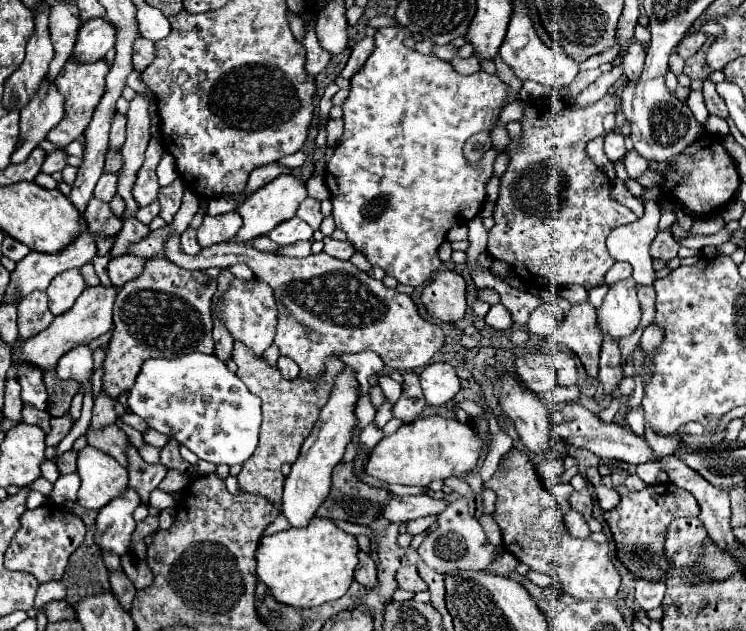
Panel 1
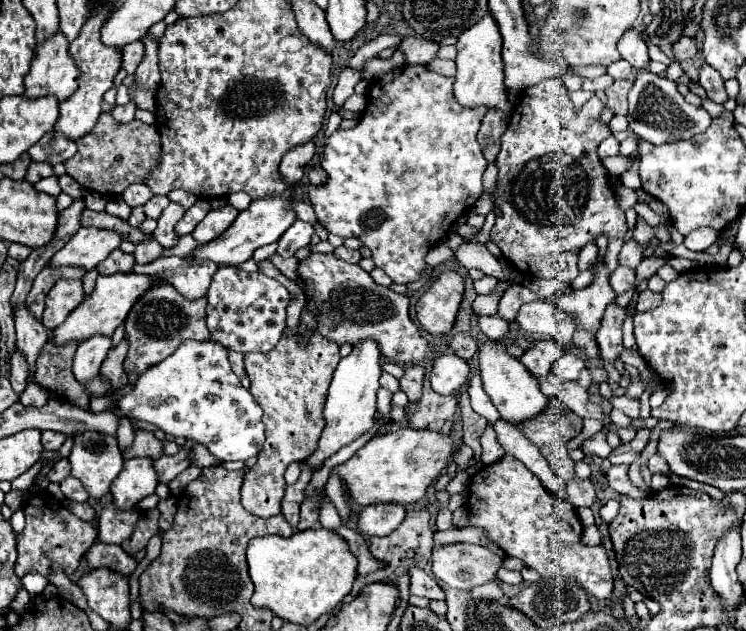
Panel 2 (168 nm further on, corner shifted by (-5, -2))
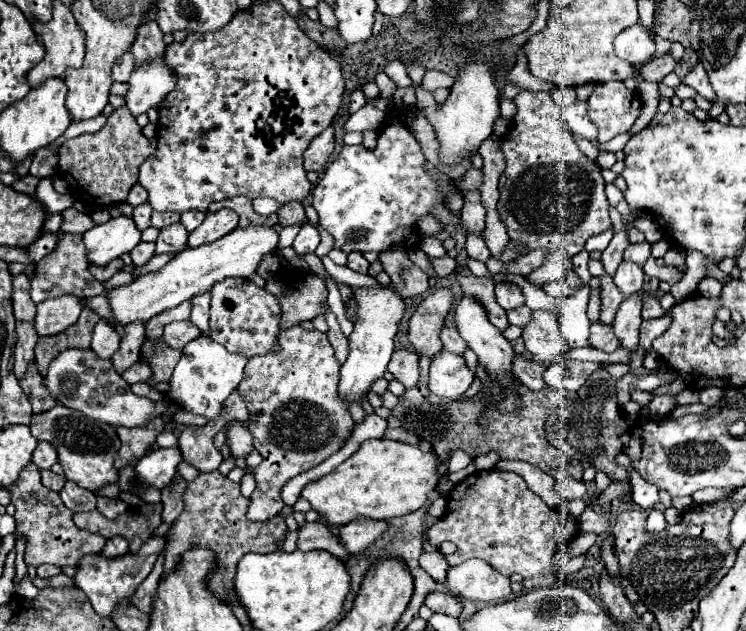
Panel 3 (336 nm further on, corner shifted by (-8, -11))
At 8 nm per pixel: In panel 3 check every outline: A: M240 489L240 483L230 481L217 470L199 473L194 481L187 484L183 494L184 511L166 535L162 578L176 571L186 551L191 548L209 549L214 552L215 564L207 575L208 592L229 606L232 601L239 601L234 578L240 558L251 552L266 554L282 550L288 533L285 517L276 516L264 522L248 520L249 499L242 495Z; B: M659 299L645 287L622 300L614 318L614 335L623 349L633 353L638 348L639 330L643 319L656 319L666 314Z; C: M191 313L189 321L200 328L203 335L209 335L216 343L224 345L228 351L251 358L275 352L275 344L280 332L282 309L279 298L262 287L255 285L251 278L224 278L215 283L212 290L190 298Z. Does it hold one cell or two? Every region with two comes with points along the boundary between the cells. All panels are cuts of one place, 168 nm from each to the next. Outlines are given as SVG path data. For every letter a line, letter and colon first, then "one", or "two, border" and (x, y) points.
A: one
B: two, border (646, 290), (643, 294), (640, 311), (642, 320)
C: two, border (211, 290), (208, 318), (209, 334)

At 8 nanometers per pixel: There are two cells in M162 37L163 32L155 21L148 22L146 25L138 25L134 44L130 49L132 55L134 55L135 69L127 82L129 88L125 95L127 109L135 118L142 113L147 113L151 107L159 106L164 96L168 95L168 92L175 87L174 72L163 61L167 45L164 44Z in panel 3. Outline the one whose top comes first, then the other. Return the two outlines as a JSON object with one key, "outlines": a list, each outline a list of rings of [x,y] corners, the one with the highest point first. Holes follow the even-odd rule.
{"outlines":[[[[148,22],[146,25],[138,25],[134,44],[130,49],[134,55],[135,66],[143,66],[146,62],[164,55],[166,46],[162,39],[163,32],[158,23]]],[[[163,56],[135,66],[127,85],[126,106],[133,117],[147,113],[151,107],[156,108],[164,96],[175,87],[175,75],[164,64]]]]}

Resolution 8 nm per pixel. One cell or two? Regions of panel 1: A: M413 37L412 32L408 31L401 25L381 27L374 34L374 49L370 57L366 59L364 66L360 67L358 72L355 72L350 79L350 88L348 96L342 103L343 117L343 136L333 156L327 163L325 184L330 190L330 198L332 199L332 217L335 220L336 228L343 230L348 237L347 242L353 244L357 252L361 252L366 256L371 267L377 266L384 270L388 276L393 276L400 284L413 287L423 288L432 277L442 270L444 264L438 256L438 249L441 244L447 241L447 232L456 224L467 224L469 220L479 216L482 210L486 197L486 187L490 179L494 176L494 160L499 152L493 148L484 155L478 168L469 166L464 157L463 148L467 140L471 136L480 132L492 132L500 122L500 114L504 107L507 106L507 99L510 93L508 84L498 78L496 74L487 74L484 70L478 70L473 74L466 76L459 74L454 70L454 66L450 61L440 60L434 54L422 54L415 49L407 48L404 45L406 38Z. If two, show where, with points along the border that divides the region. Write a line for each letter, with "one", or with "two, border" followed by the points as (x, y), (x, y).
A: one

